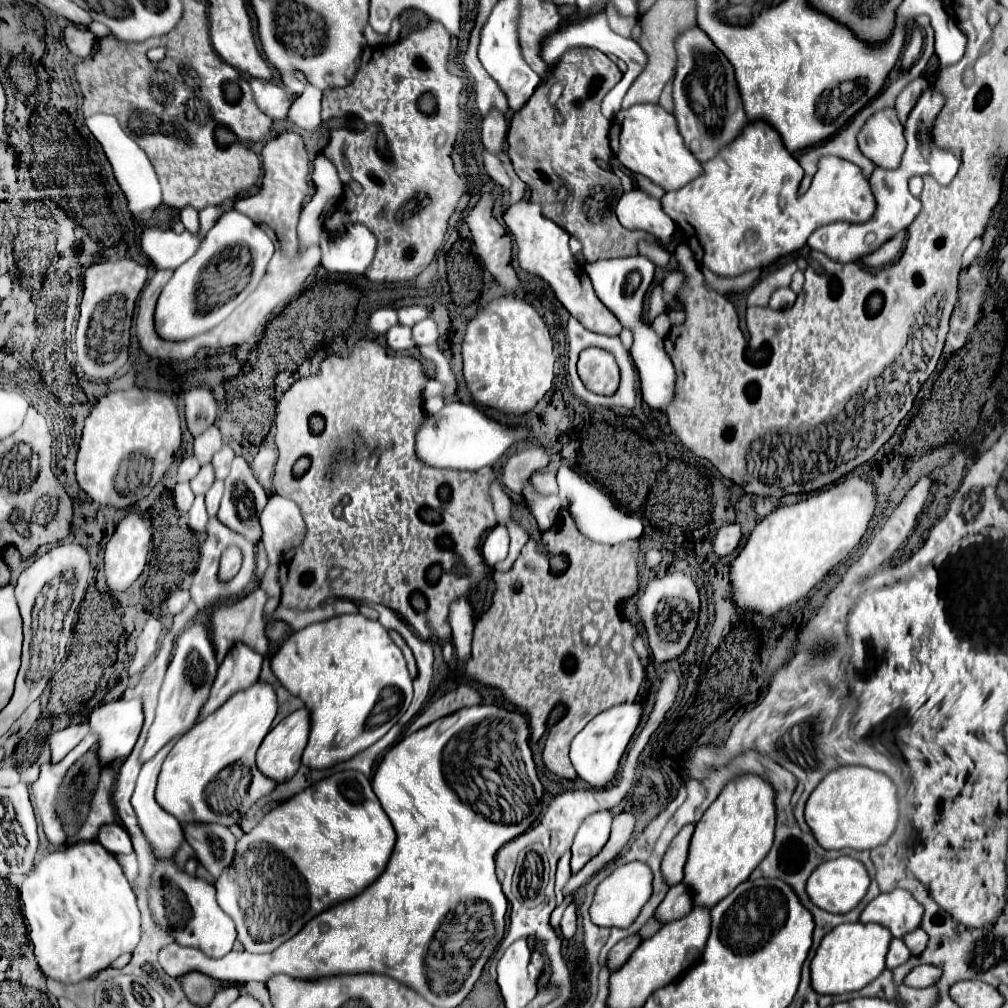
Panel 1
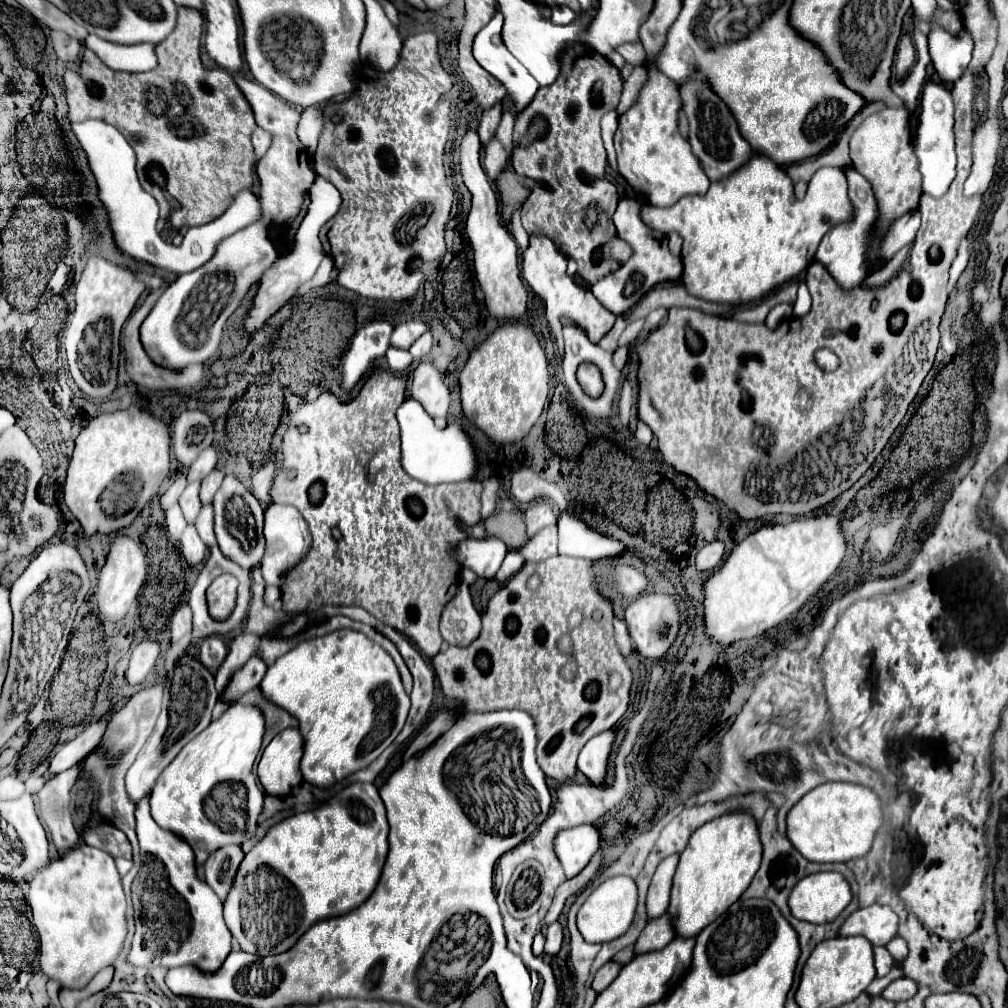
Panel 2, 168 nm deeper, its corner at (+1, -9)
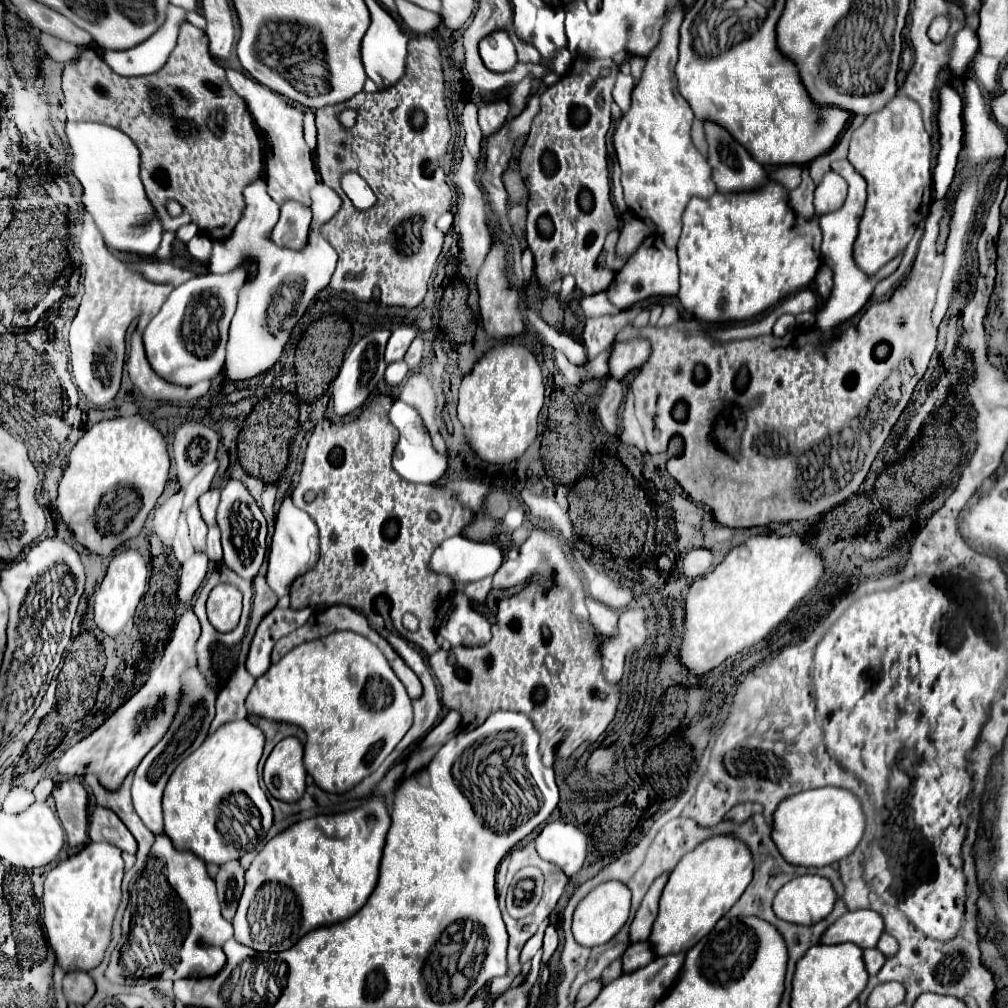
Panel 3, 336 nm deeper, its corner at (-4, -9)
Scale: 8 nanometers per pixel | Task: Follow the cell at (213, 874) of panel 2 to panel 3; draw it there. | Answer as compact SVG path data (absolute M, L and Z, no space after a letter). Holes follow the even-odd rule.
M235 859L235 861L223 863L219 867L217 877L215 877L219 901L221 901L221 907L223 907L223 917L229 919L229 921L233 919L235 909L237 909L237 903L239 903L239 897L243 893L243 885L245 885L243 873L245 873L245 869Z

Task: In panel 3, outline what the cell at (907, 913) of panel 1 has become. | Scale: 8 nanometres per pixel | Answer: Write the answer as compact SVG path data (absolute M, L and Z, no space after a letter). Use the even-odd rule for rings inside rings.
M873 909L849 911L841 919L837 919L821 937L821 943L837 945L837 943L855 943L863 949L875 947L885 931L883 917Z

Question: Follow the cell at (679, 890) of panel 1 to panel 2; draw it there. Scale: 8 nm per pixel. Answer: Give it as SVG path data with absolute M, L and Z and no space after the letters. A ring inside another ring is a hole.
M662 915L658 919L652 919L644 931L640 933L640 937L634 943L634 955L642 955L648 951L656 951L656 949L664 949L672 939L674 939L674 929L670 925L668 915Z

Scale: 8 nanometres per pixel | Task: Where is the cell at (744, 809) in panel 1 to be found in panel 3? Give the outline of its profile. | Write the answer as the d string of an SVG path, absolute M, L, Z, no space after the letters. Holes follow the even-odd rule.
M713 835L689 851L671 871L659 901L659 915L649 941L657 945L657 955L691 949L715 923L739 901L753 879L753 853L745 841L733 835Z

